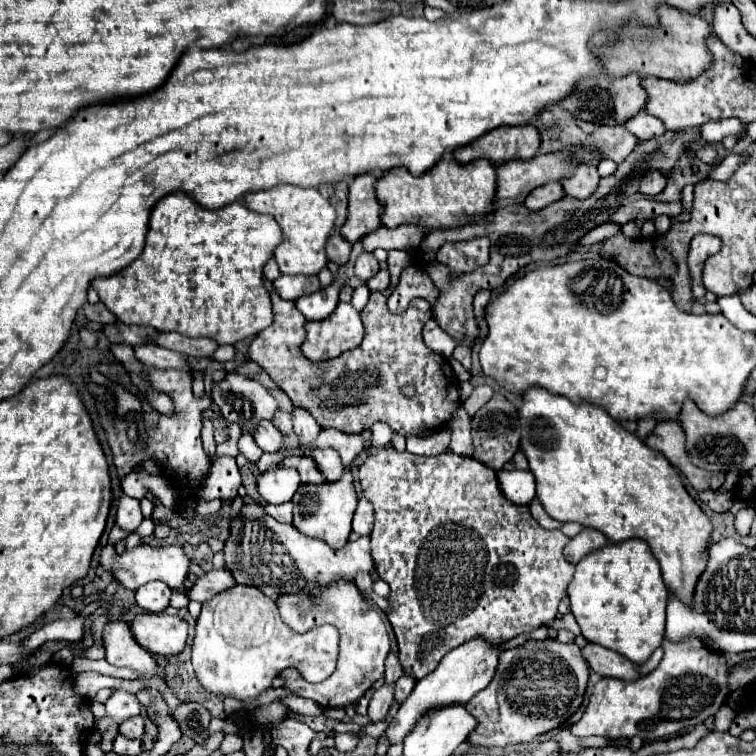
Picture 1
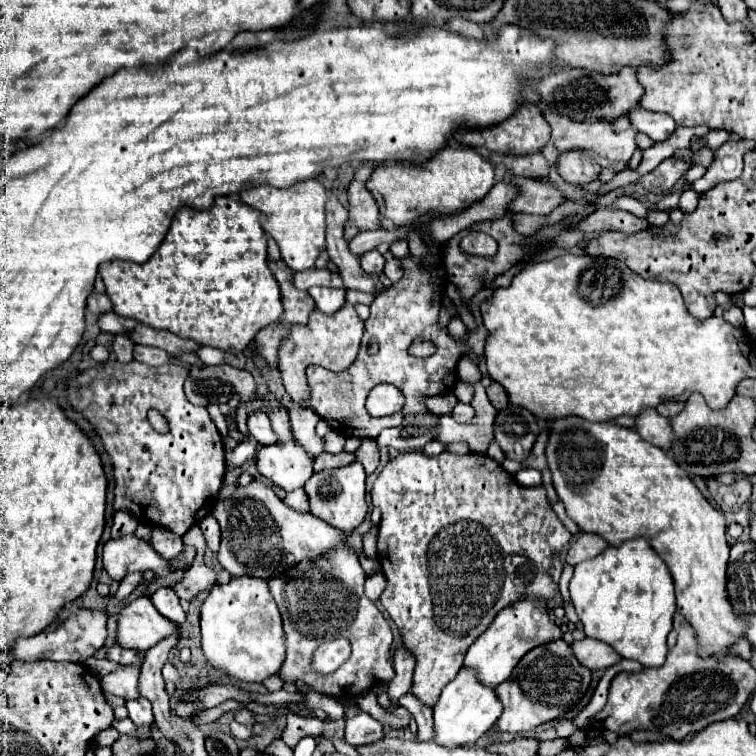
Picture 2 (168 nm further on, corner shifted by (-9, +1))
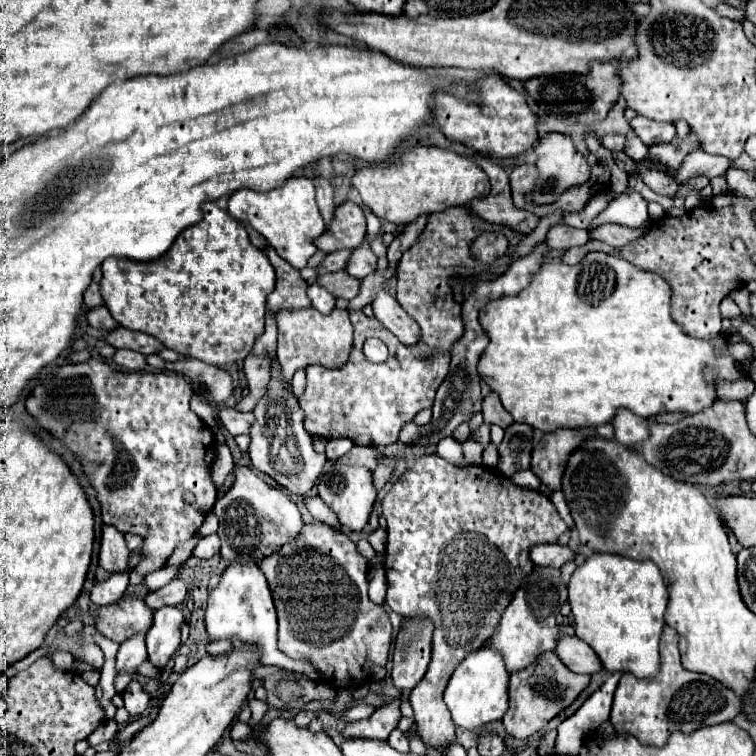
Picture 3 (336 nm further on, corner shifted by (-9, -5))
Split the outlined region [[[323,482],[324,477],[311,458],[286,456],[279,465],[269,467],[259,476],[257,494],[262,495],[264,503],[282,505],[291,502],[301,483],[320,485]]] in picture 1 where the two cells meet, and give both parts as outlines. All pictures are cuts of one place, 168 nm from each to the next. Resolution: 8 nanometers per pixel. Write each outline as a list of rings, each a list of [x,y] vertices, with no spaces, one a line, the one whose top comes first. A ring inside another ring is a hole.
[[[286,456],[281,459],[280,467],[292,467],[296,469],[303,484],[320,485],[324,482],[323,475],[318,471],[318,467],[311,458],[300,456]]]
[[[275,465],[257,479],[257,494],[262,495],[264,503],[282,505],[291,502],[300,485],[301,478],[296,469]]]

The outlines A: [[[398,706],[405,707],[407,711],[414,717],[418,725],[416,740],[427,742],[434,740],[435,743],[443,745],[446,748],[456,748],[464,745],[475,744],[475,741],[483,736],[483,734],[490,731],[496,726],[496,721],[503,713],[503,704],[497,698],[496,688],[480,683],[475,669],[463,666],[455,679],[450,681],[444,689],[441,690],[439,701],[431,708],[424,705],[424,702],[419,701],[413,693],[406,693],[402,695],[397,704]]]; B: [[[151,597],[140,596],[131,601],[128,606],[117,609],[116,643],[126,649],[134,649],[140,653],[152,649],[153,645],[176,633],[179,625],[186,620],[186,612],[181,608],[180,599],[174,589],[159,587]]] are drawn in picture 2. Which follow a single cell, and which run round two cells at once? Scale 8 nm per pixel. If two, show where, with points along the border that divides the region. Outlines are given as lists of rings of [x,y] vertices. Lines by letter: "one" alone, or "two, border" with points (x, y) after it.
A: two, border (432, 708), (433, 724), (432, 739)
B: two, border (150, 597), (153, 606), (161, 614), (178, 625)

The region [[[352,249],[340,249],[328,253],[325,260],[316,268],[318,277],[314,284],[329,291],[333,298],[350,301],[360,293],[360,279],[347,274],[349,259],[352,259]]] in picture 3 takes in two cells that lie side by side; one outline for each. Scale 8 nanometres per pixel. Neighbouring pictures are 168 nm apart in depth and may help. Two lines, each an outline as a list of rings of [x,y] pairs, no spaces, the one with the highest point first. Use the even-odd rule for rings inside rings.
[[[340,249],[328,253],[325,260],[316,268],[318,276],[332,271],[346,270],[349,259],[352,259],[352,249]]]
[[[346,270],[332,271],[314,279],[314,284],[329,291],[333,298],[350,301],[360,293],[360,279],[347,274]]]

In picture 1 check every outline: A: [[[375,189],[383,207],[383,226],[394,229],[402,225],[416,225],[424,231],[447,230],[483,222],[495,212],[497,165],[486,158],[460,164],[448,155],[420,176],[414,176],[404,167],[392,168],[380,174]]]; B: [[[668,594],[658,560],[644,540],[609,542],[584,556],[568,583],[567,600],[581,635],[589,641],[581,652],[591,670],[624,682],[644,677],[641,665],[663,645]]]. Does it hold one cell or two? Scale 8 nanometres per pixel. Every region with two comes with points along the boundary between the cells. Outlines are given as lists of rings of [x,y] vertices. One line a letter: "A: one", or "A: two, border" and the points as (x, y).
A: one
B: two, border (589, 641), (617, 651), (640, 665)

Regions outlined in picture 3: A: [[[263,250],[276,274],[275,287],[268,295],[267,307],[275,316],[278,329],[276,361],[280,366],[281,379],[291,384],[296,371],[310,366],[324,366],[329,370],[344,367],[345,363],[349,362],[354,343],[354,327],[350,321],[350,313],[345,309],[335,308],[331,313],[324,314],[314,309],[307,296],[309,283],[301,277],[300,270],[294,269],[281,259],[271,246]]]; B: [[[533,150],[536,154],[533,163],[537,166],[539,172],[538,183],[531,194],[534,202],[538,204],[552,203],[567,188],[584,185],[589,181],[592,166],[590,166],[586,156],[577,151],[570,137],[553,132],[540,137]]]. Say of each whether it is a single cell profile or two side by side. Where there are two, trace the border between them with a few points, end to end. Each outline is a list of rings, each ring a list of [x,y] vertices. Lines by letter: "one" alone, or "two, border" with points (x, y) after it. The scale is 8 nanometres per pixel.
A: two, border (311, 307), (292, 311), (283, 309), (276, 316)
B: one

